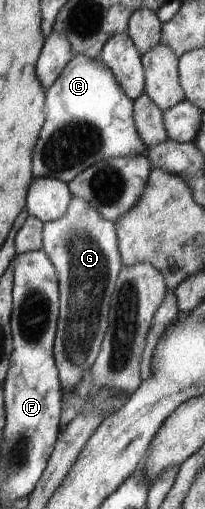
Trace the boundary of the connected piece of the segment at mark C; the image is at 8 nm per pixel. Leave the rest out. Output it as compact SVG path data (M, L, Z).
M85 55L73 56L49 88L43 148L39 148L37 140L37 148L33 150L33 176L53 177L70 183L87 167L108 158L125 155L145 155L148 158L148 148L134 127L133 107L134 102L124 93L113 73L103 63Z

